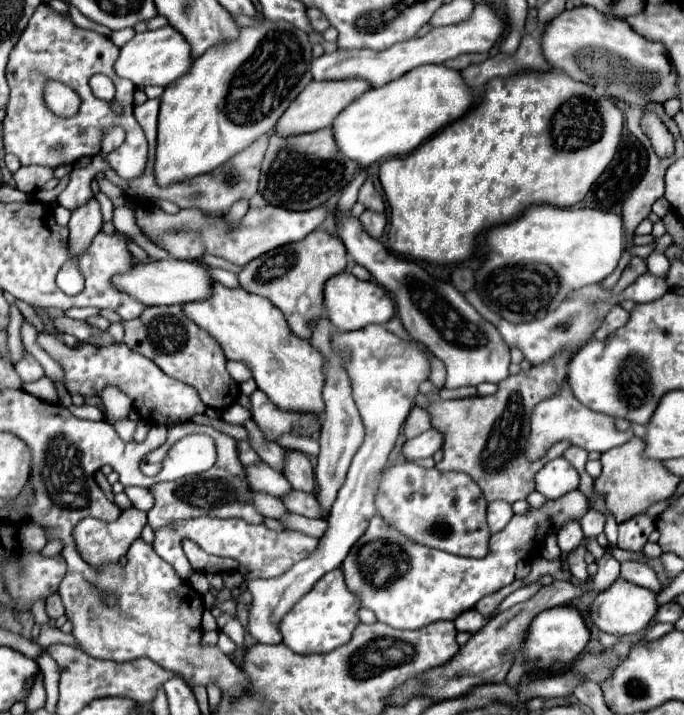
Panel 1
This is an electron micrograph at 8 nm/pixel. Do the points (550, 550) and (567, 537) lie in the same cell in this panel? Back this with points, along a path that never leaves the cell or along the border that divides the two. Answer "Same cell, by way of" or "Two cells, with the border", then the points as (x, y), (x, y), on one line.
Two cells, with the border (557, 534), (557, 544), (564, 555)

